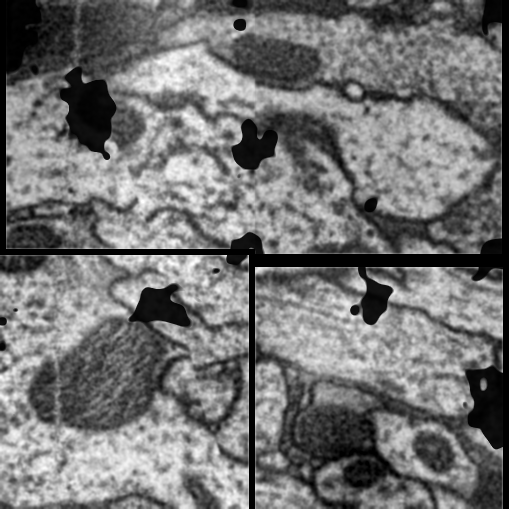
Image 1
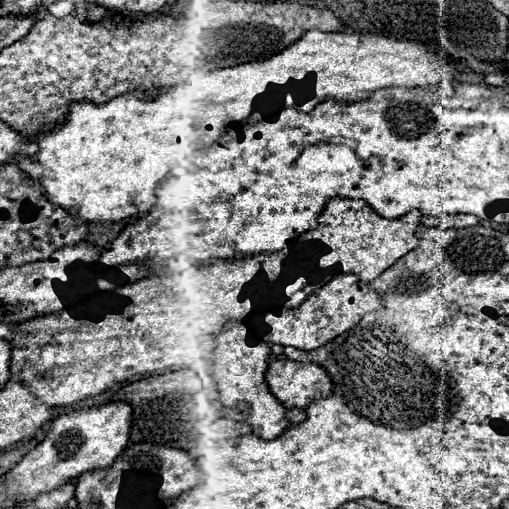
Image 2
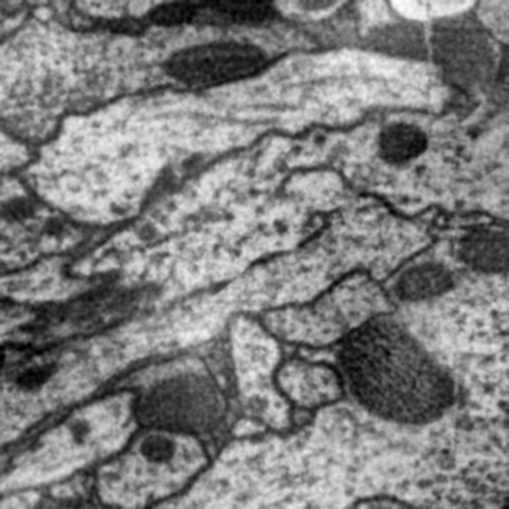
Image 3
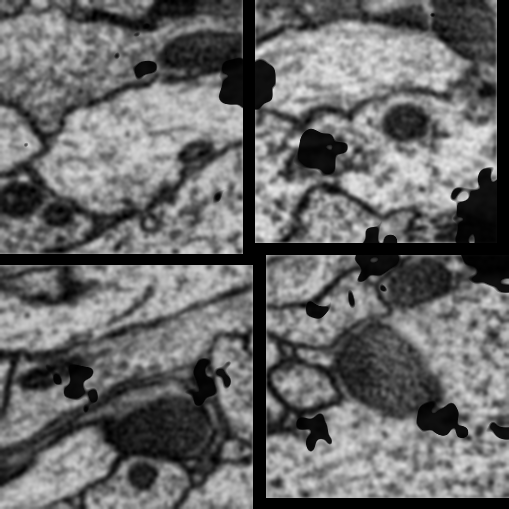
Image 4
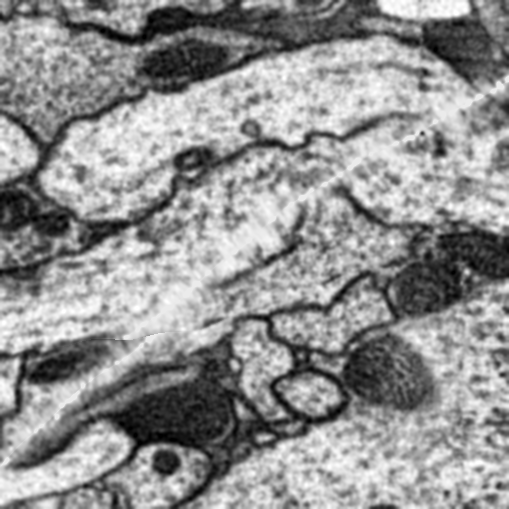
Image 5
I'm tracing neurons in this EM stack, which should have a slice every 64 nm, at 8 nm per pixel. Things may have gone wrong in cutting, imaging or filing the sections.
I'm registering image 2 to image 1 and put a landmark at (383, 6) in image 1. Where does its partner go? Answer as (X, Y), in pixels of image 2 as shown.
(122, 5)

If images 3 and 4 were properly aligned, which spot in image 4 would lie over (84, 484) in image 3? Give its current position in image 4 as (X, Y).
(69, 505)

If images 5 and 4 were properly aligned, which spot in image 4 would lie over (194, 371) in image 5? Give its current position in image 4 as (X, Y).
(171, 388)

